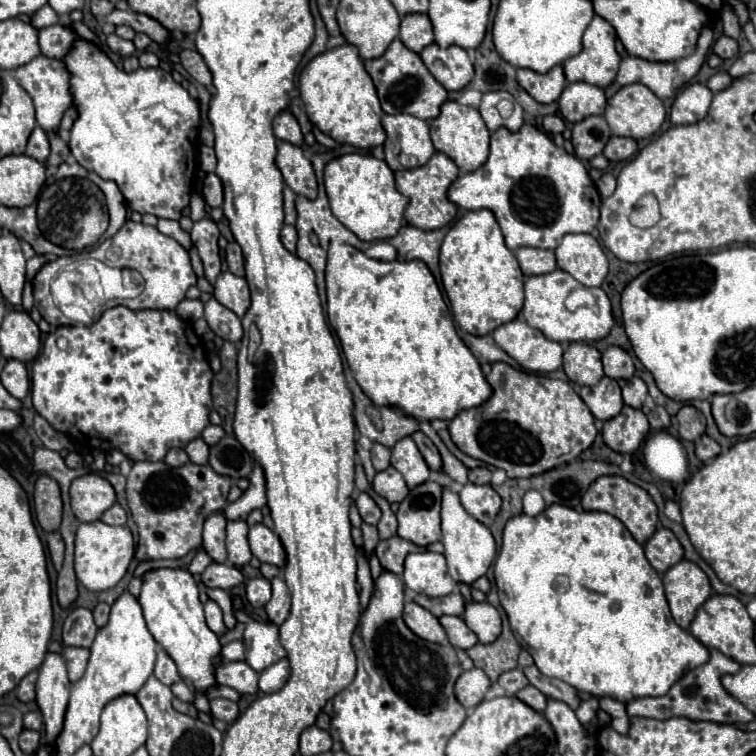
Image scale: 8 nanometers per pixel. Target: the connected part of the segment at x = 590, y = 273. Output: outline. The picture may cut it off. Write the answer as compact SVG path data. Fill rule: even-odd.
M567 234L555 248L557 266L569 272L583 286L601 286L607 276L609 262L591 234Z

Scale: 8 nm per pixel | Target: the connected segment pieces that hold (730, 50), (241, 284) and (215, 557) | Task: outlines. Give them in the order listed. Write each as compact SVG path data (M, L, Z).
M719 36L717 42L713 44L713 52L724 60L734 57L738 53L737 40L729 36Z
M221 272L217 276L213 296L223 306L233 310L239 318L245 316L245 312L249 310L249 304L251 304L251 292L249 292L247 280L241 276L235 276L231 272Z
M211 514L205 520L203 528L203 550L211 556L213 562L227 562L227 550L225 550L225 516L223 514Z

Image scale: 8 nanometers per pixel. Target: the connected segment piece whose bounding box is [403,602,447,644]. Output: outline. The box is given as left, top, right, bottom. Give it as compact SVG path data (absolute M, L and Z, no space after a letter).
M415 602L405 604L405 612L403 612L403 620L405 624L413 630L413 634L417 634L419 638L427 640L427 642L437 642L443 644L447 640L439 620L425 608L421 608Z

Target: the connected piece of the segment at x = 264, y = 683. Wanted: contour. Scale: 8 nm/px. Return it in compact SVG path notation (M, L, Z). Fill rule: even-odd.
M283 658L279 662L275 662L273 666L265 668L261 674L259 674L259 690L261 692L277 692L285 686L285 682L289 680L289 660Z

